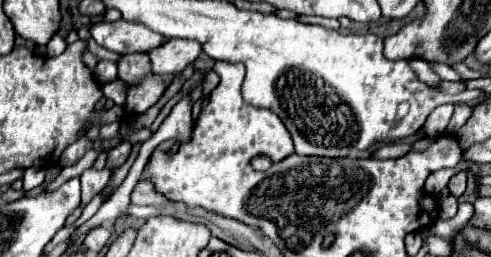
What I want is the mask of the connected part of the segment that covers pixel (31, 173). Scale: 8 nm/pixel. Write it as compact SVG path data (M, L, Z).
M31 167L25 170L23 176L23 189L30 190L44 182L45 169L39 167Z

